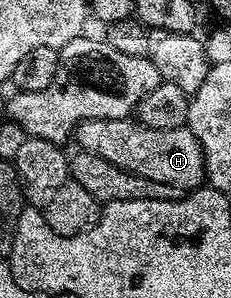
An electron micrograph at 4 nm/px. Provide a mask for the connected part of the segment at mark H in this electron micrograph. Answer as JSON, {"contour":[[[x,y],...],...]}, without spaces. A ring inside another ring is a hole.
{"contour":[[[130,117],[117,120],[85,120],[74,132],[73,142],[84,154],[101,156],[109,164],[121,168],[130,174],[141,176],[145,180],[157,180],[157,184],[169,184],[173,188],[181,188],[185,192],[200,189],[205,182],[203,169],[203,149],[189,129],[182,130],[158,130],[148,126],[136,124]]]}

